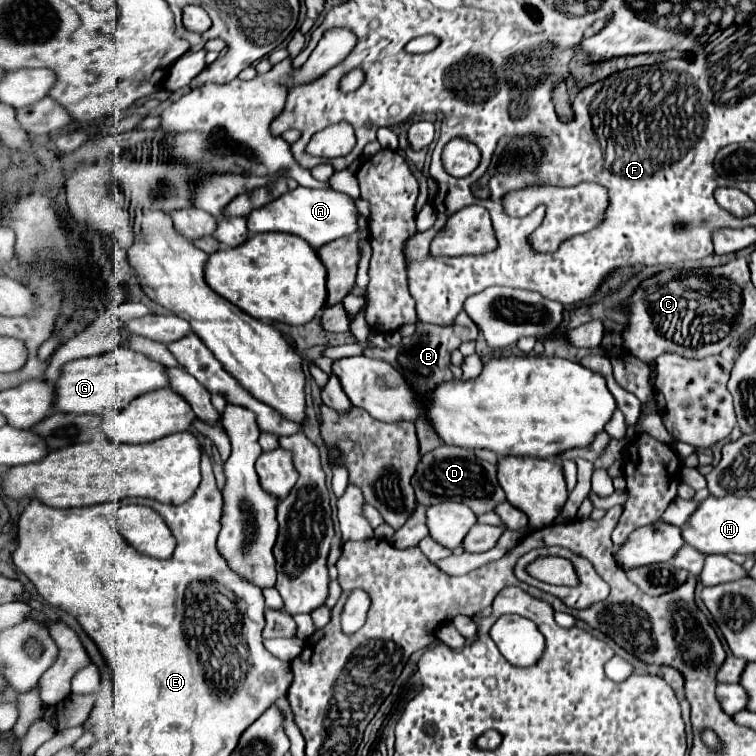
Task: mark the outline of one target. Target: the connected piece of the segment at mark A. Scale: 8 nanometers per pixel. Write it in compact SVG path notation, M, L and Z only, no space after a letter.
M297 187L297 189L281 195L281 199L275 199L273 203L259 207L257 211L251 211L247 219L249 219L249 233L251 235L265 233L265 231L293 233L293 235L305 239L313 249L321 247L333 239L347 237L357 231L355 201L349 195L337 193L333 189Z

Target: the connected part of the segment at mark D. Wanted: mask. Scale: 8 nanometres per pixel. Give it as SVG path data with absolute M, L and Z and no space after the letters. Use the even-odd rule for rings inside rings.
M441 445L421 457L417 463L415 475L411 477L411 485L417 495L417 503L423 507L431 507L445 501L457 501L471 507L475 515L493 511L497 503L505 501L505 493L497 483L495 465L479 459L471 449Z

